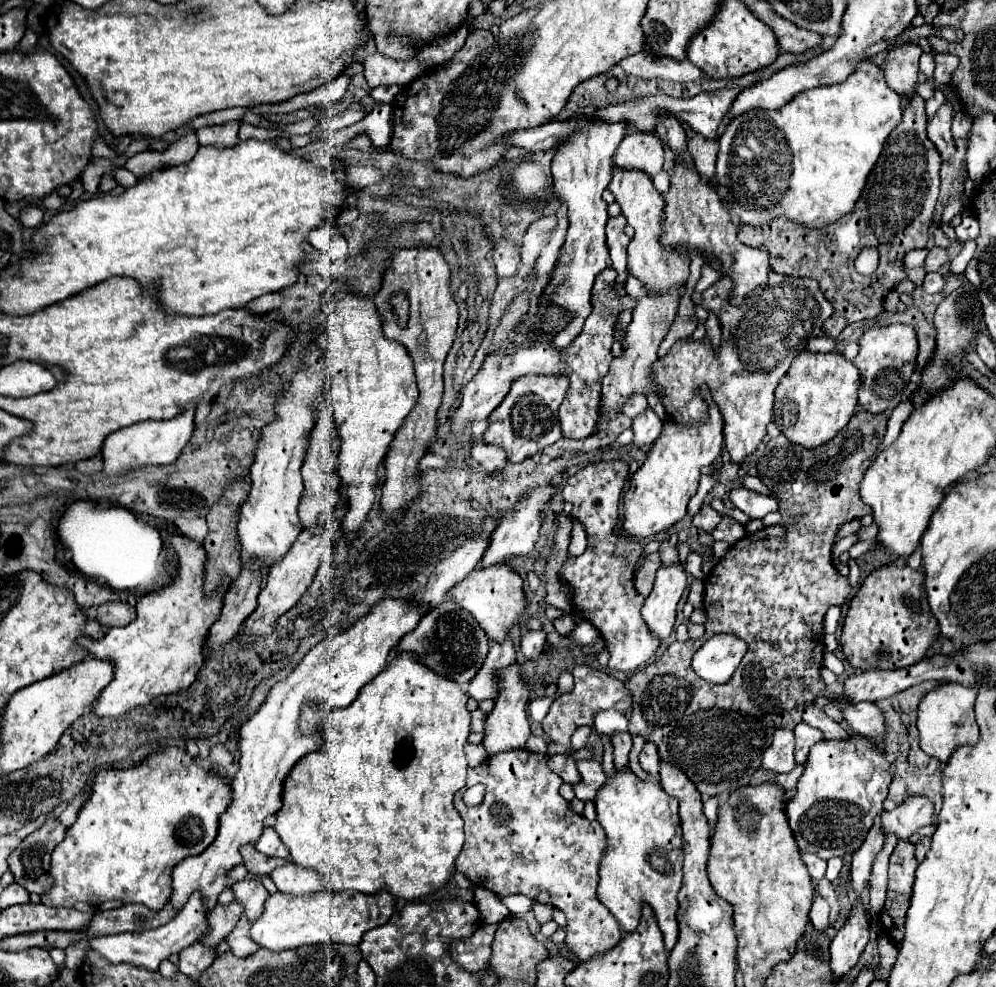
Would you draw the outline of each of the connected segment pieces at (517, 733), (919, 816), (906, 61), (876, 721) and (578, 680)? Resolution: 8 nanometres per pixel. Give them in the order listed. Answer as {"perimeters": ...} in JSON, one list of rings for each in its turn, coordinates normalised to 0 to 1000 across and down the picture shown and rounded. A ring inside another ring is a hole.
{"perimeters":[[[[516,673],[516,677],[510,677],[508,681],[504,681],[504,701],[500,701],[500,709],[496,709],[496,717],[488,729],[484,754],[490,766],[528,756],[528,750],[532,746],[532,734],[530,734],[530,723],[528,723],[530,709],[532,709],[532,697],[522,685],[522,675]]],[[[912,806],[904,817],[884,825],[888,843],[898,843],[902,849],[912,851],[922,839],[938,835],[938,815],[928,806]]],[[[908,45],[892,55],[892,59],[886,65],[886,73],[890,79],[890,85],[900,91],[906,97],[916,97],[922,75],[922,59],[926,51],[922,45]]],[[[841,703],[841,705],[833,705],[833,711],[841,713],[841,717],[845,717],[845,723],[851,732],[851,736],[869,748],[878,748],[878,750],[888,750],[890,746],[890,738],[888,738],[888,723],[882,721],[880,713],[876,711],[853,711],[853,707]]],[[[578,675],[576,677],[576,697],[570,703],[564,703],[562,707],[558,707],[548,723],[548,727],[544,729],[544,738],[548,742],[548,746],[552,748],[550,754],[550,762],[560,764],[560,762],[572,762],[574,754],[572,748],[578,742],[578,738],[582,736],[594,736],[596,734],[596,723],[600,719],[620,719],[620,721],[631,721],[635,717],[635,703],[631,697],[627,697],[627,691],[600,681],[592,675]]]]}

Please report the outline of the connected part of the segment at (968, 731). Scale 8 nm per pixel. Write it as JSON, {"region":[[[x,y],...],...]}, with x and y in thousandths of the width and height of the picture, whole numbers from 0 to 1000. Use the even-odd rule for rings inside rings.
{"region":[[[944,693],[934,699],[922,715],[922,742],[924,742],[924,758],[940,766],[944,772],[952,772],[956,762],[966,754],[982,752],[982,734],[978,729],[978,709],[982,697],[972,697],[966,693]]]}

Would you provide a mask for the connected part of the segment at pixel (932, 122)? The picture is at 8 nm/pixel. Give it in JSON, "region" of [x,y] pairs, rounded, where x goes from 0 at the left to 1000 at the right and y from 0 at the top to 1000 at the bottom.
{"region":[[[948,103],[942,113],[932,120],[932,138],[934,142],[938,144],[938,148],[942,150],[946,162],[952,162],[954,158],[958,158],[960,150],[958,150],[958,142],[956,142],[956,136],[954,136],[954,126],[956,126],[956,120],[958,120],[958,113],[956,109],[952,107],[952,103]]]}

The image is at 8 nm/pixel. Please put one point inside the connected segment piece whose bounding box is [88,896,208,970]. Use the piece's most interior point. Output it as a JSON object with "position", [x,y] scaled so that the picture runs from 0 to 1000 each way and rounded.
{"position":[149,961]}

